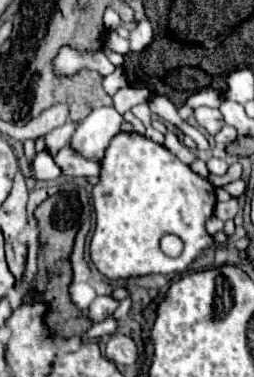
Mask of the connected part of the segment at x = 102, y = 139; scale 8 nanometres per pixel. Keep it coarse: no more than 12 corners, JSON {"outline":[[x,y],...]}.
{"outline":[[115,107],[91,111],[71,137],[87,159],[101,159],[121,131]]}

